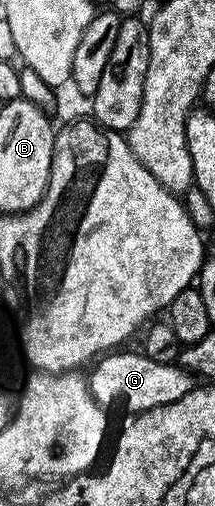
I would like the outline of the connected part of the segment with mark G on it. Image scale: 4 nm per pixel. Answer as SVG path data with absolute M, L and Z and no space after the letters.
M112 350L110 353L104 354L90 368L90 370L92 369L89 371L91 396L105 409L111 409L114 403L128 407L131 413L157 409L161 405L181 401L181 397L185 397L185 393L189 393L196 387L196 376L174 362L162 364L160 361L150 360L147 355L138 350L137 352L127 350Z

